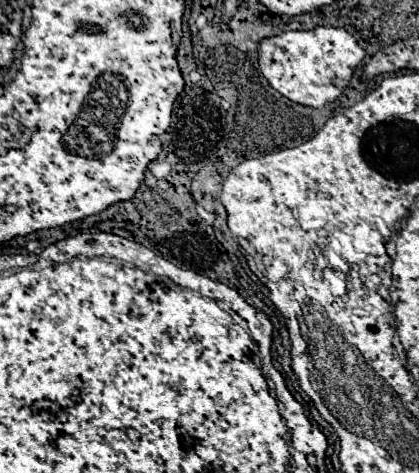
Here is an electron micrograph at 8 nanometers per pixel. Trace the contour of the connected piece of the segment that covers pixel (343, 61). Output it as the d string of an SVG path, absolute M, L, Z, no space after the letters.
M318 26L314 30L292 30L280 36L272 36L260 42L260 70L264 78L276 88L282 96L292 102L310 108L324 108L334 102L346 86L354 70L364 60L366 52L360 48L356 38L348 34L344 28L324 28Z

